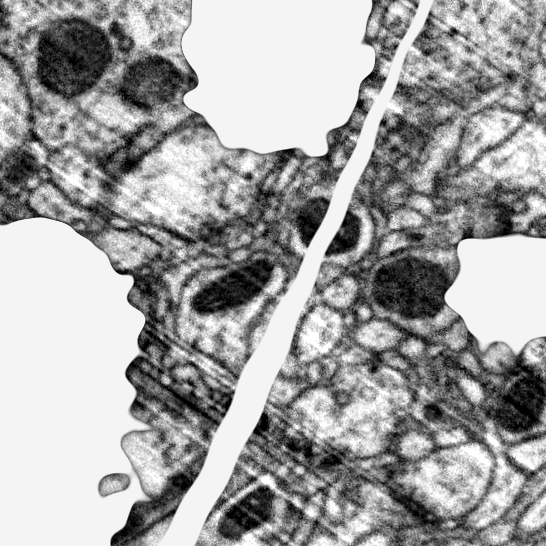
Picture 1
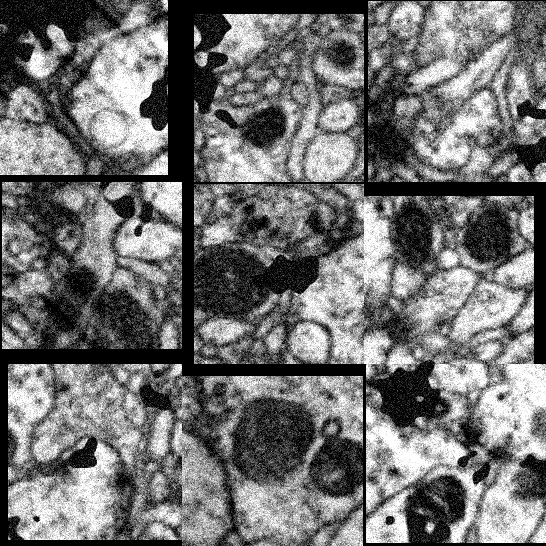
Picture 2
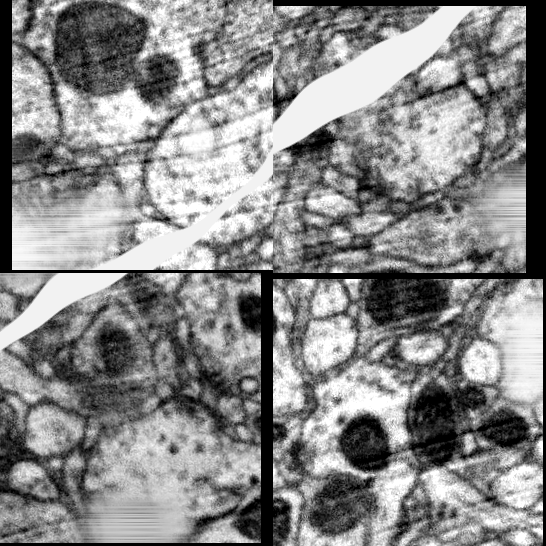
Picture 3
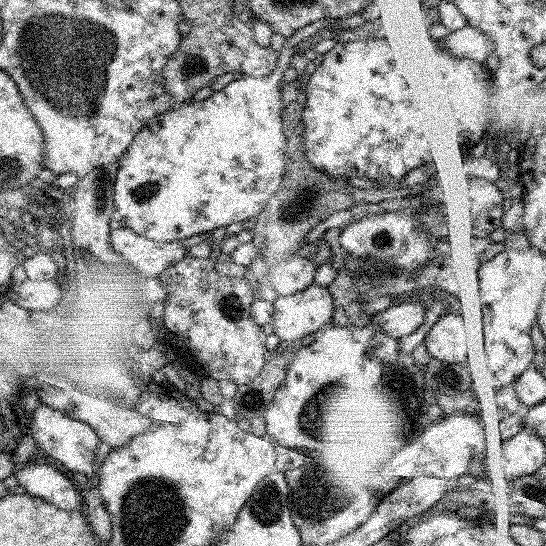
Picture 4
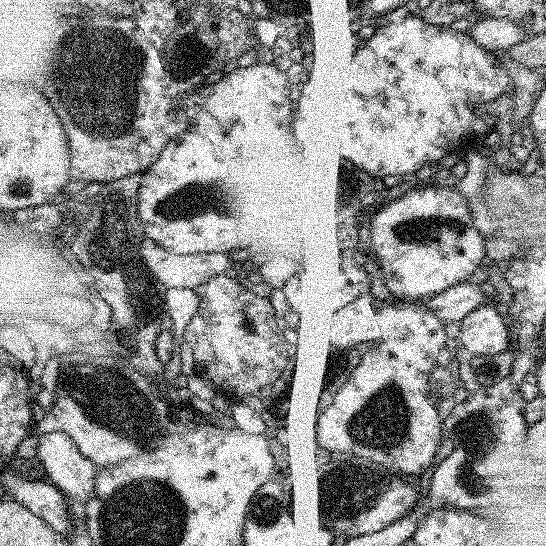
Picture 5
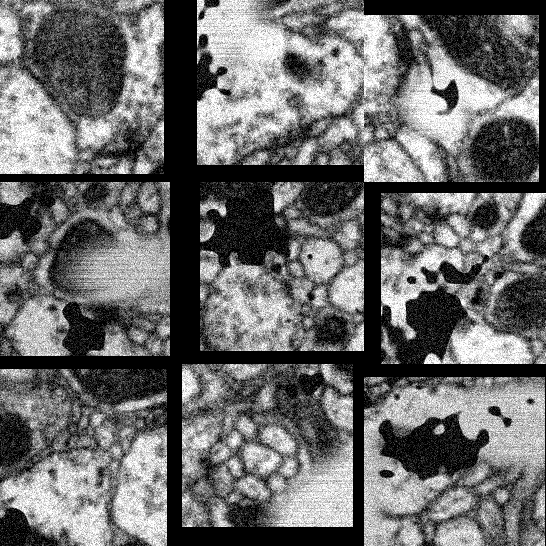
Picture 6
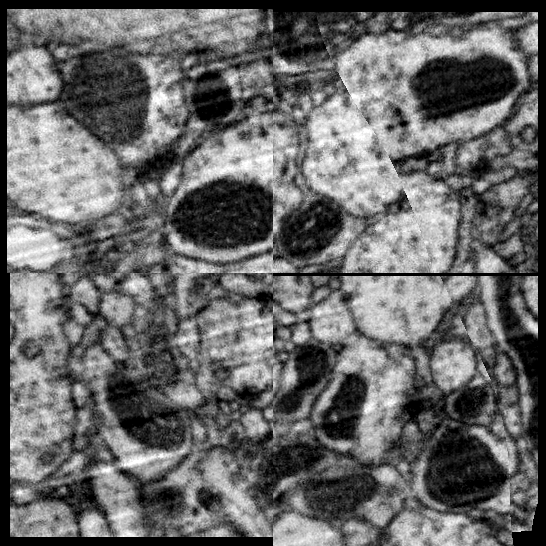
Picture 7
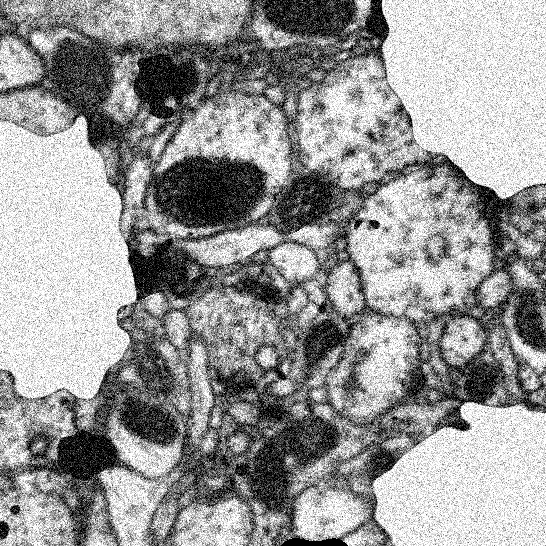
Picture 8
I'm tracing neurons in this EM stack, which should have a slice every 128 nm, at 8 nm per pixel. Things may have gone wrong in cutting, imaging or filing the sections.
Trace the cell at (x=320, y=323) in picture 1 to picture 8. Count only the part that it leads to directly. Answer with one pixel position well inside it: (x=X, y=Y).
(x=345, y=292)

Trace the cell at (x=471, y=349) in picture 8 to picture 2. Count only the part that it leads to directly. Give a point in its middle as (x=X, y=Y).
(x=308, y=341)

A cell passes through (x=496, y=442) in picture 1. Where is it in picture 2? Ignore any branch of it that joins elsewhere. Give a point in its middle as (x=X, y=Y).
(x=491, y=305)

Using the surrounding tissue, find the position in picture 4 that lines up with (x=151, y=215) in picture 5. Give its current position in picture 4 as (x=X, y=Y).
(x=127, y=201)

